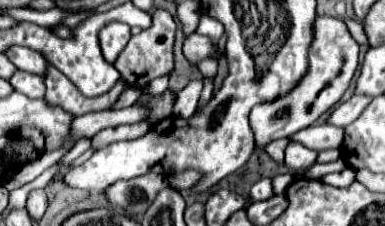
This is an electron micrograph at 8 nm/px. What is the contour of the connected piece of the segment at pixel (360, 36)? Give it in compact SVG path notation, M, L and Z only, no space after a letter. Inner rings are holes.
M347 19L344 21L352 37L360 44L368 46L367 37L364 32L363 25L355 19Z

